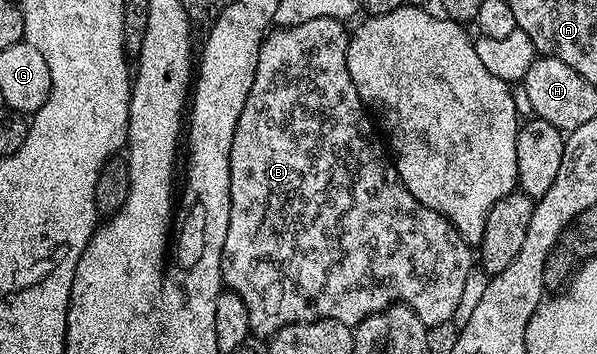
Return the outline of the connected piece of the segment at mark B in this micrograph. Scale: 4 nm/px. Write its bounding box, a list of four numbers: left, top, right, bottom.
[221,18,475,338]

